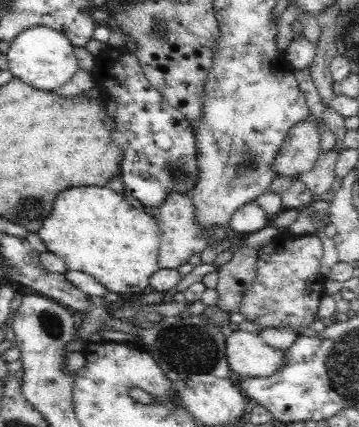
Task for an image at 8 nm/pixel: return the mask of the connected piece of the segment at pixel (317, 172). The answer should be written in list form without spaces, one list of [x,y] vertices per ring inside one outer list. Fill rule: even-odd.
[[[339,143],[330,149],[322,149],[315,165],[299,175],[299,179],[312,190],[315,200],[331,189],[335,178],[336,161],[342,149]]]

